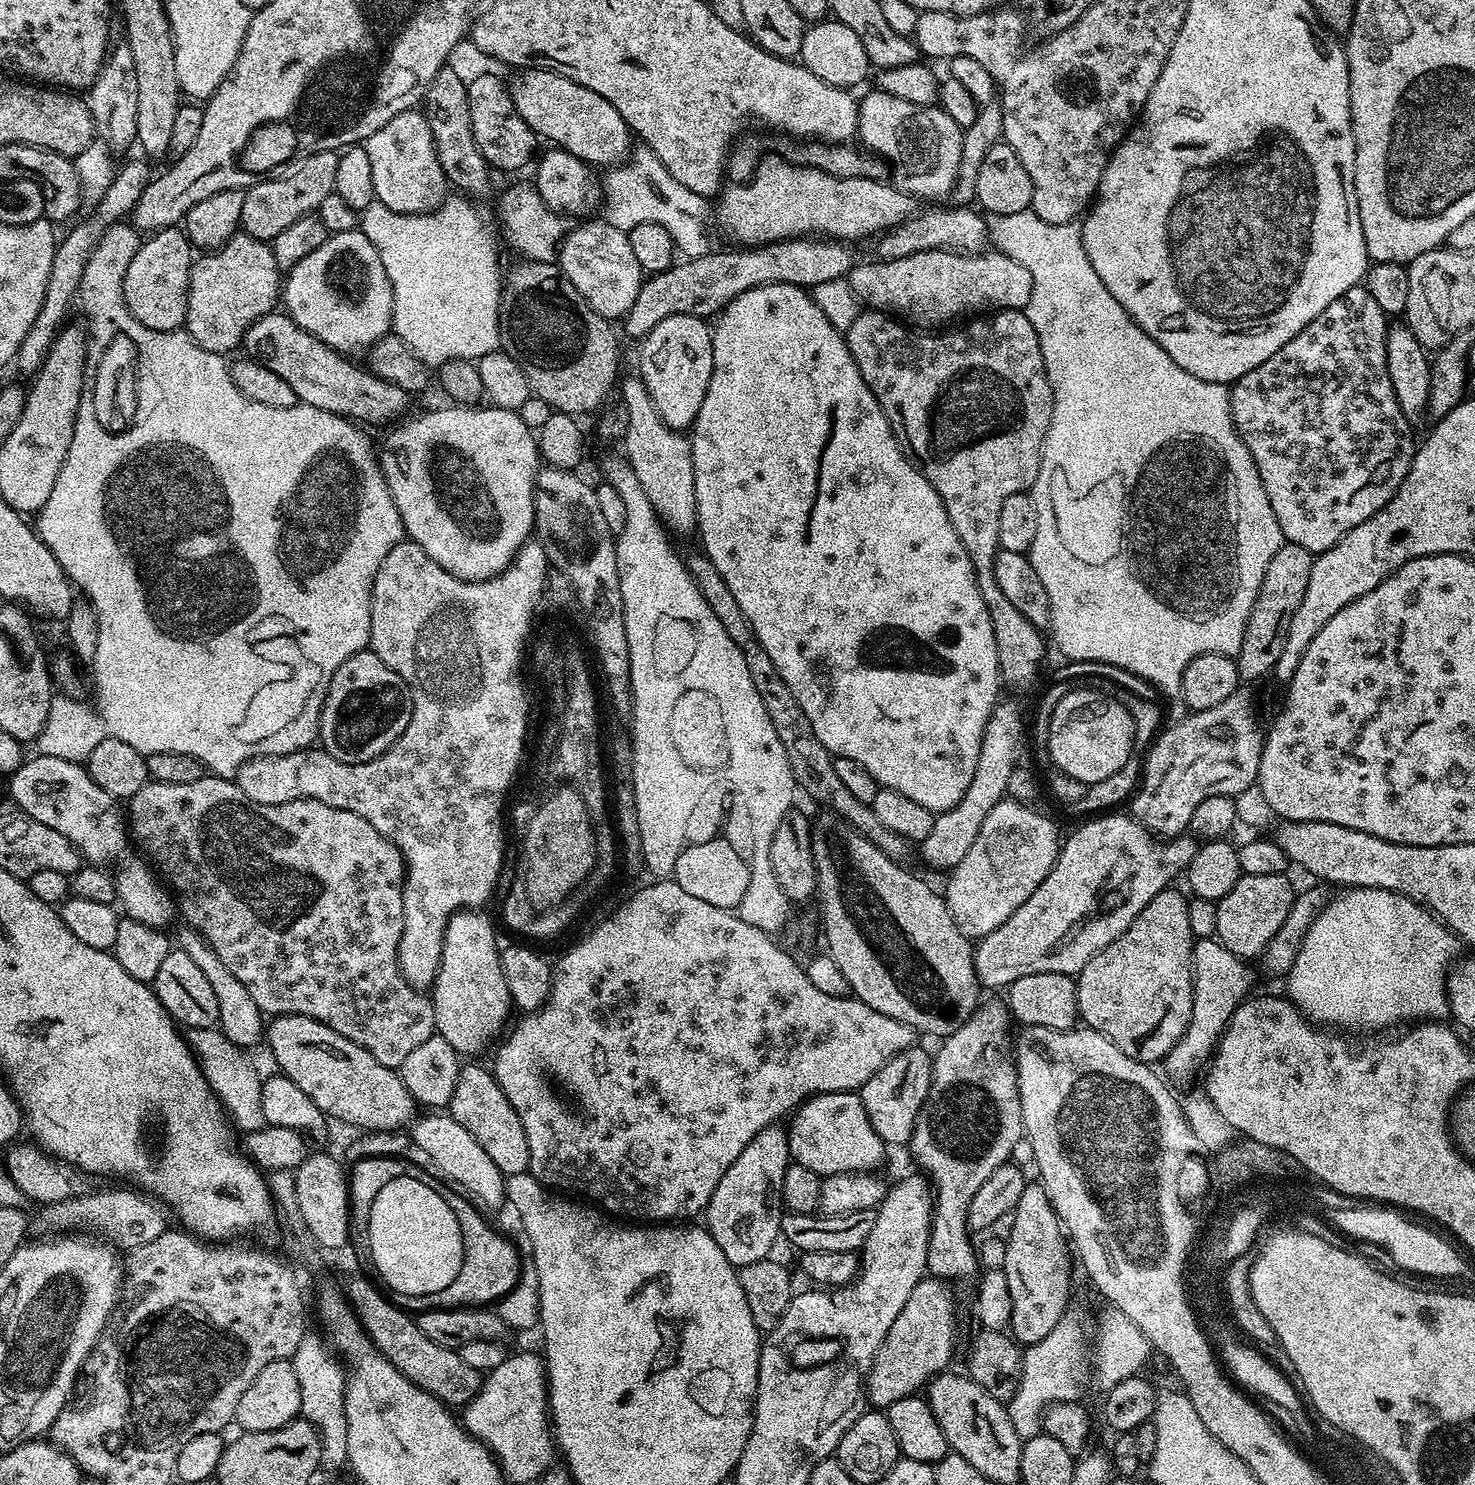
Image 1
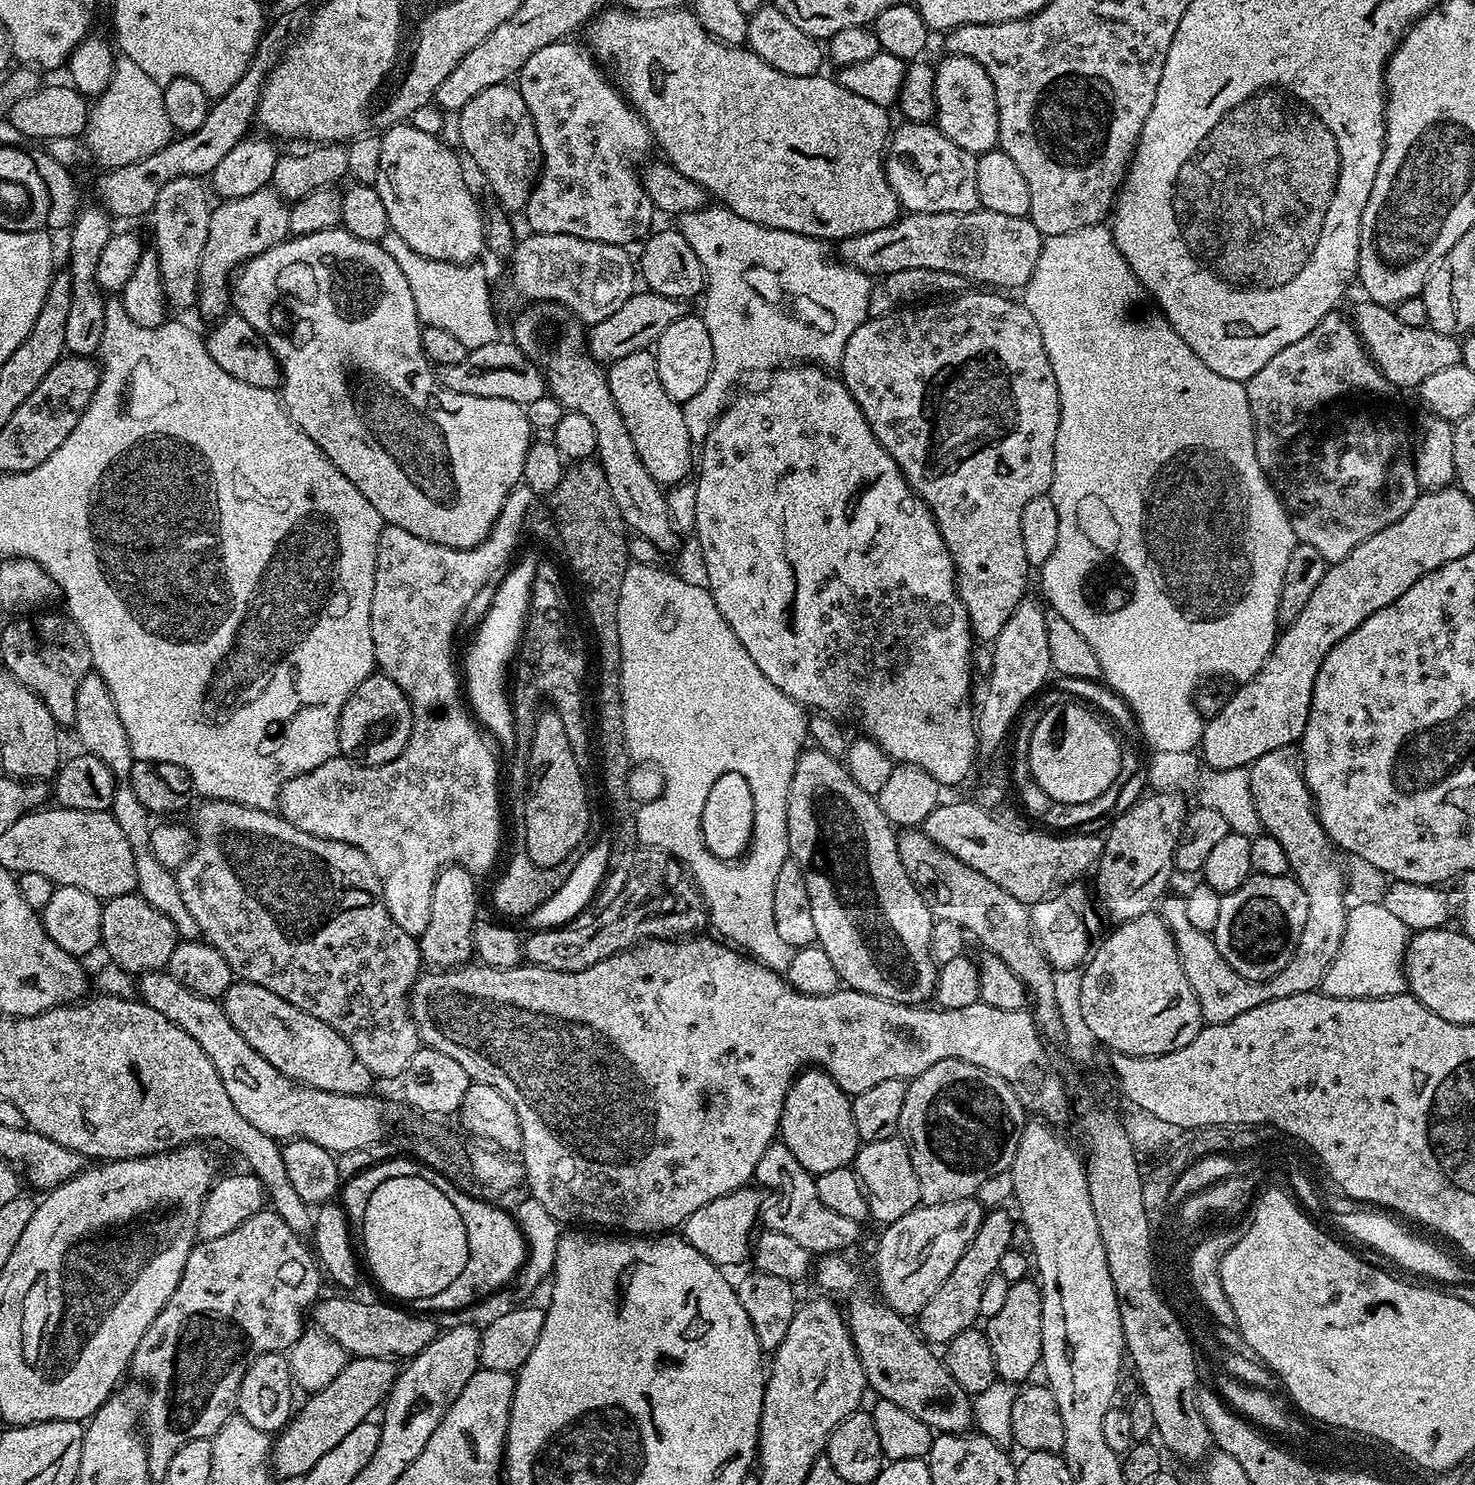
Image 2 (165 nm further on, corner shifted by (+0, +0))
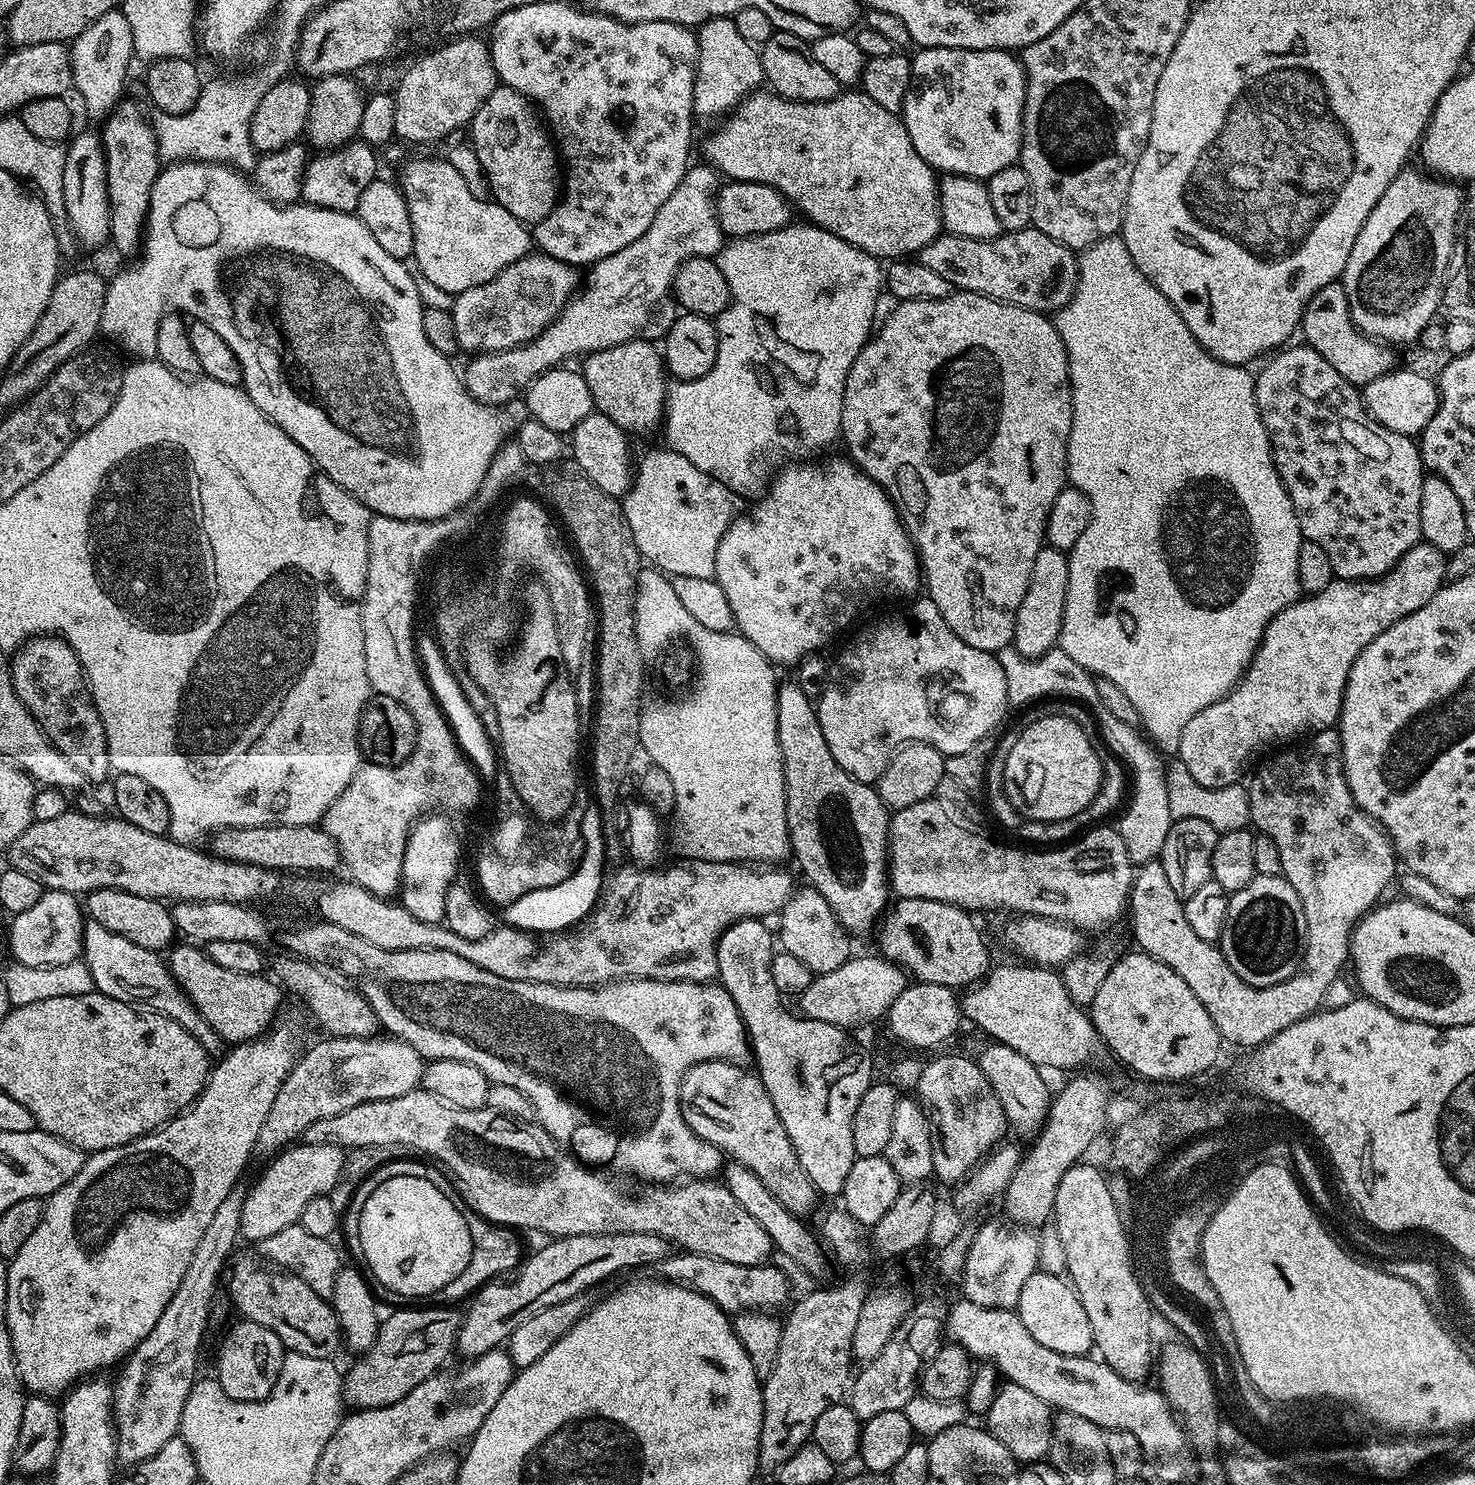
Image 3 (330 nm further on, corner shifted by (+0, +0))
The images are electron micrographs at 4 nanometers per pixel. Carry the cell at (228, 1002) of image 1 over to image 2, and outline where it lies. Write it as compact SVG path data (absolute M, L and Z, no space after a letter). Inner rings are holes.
M90 671L86 674L86 678L82 678L75 698L74 712L76 714L74 731L80 739L79 747L94 758L106 762L108 769L115 774L117 781L120 781L117 783L110 811L118 826L122 826L122 834L126 834L126 842L130 842L132 847L132 857L136 863L136 892L143 900L150 902L154 910L162 910L162 914L166 914L166 918L174 922L180 940L201 939L200 927L198 922L194 922L194 914L190 914L190 910L186 910L186 902L182 902L182 893L178 891L175 871L162 866L155 857L155 850L152 848L153 817L144 809L142 802L134 798L134 790L131 786L124 782L128 779L134 759L130 738L126 734L126 726L122 726L118 706L99 672Z

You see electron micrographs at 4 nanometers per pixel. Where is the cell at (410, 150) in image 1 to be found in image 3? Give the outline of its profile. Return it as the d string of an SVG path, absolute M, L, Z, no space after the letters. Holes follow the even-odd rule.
M447 158L440 160L412 160L400 172L398 177L400 193L406 198L410 210L410 222L414 226L414 250L412 256L420 267L419 275L429 280L440 292L459 294L474 286L490 282L506 266L518 262L518 258L529 255L534 241L531 231L510 214L501 204L489 198L474 198L461 177Z

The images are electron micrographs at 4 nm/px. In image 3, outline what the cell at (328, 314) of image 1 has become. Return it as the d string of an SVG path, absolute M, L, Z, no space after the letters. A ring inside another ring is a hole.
M194 160L169 163L161 167L154 182L142 247L129 264L132 264L129 268L122 269L113 280L107 281L100 332L108 335L117 344L117 349L125 348L132 358L152 358L156 356L158 322L169 313L192 315L193 321L210 326L210 330L219 334L222 342L234 350L234 358L238 358L238 366L242 370L242 387L254 406L258 406L258 410L262 410L262 414L266 414L268 421L274 422L279 431L290 434L293 445L306 450L309 461L335 487L358 498L369 513L399 520L441 520L457 512L476 495L494 454L509 439L518 422L525 419L523 407L518 406L513 412L507 412L507 407L484 404L469 394L463 379L452 369L453 361L438 354L438 350L426 342L426 333L422 330L426 304L420 301L420 292L416 289L417 277L408 273L409 265L405 261L390 258L390 254L378 246L374 234L366 230L359 216L351 212L315 208L303 202L281 206L269 200L243 171L224 163Z

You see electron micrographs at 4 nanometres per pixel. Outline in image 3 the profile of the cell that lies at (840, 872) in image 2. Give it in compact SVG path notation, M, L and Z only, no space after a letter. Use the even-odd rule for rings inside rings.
M795 682L781 683L776 690L778 714L778 742L784 763L784 793L788 819L788 843L796 864L804 871L811 887L826 898L830 910L849 933L868 932L883 917L889 907L888 887L888 825L890 809L871 783L855 780L842 766L838 766L836 753L826 746L820 720L816 717L813 697L807 696Z

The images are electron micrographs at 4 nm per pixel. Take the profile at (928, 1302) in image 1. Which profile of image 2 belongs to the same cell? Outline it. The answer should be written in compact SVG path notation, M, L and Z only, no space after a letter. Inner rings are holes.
M1002 1208L993 1209L985 1215L974 1242L958 1260L954 1272L920 1311L916 1324L925 1341L933 1345L947 1345L958 1334L977 1323L986 1282L999 1271L998 1266L1003 1254L1011 1249L1014 1242L1016 1228L1012 1226L1011 1218L1004 1211L1006 1210Z

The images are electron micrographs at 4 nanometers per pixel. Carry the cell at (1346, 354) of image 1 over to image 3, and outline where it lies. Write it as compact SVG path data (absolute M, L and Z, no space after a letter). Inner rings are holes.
M1303 342L1297 344L1297 348L1288 346L1277 351L1273 360L1255 373L1256 405L1266 426L1272 461L1286 486L1286 494L1290 494L1301 537L1322 546L1330 557L1333 577L1374 580L1385 576L1414 545L1421 543L1424 459L1413 437L1386 430L1369 414L1357 385L1346 382L1318 350Z

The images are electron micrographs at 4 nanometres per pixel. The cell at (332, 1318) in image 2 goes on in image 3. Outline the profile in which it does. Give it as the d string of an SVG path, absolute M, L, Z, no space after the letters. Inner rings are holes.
M253 1256L233 1259L227 1273L228 1294L233 1306L241 1312L239 1315L258 1326L266 1326L266 1330L274 1330L287 1351L310 1354L310 1358L335 1357L335 1352L341 1351L342 1337L331 1303L325 1297L314 1294L302 1278L290 1271L275 1266L256 1268L257 1257Z

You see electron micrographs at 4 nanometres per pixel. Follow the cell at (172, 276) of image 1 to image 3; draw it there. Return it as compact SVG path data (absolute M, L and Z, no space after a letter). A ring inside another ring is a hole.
M129 98L120 101L103 121L102 127L104 130L99 135L105 152L110 244L118 251L125 252L128 258L132 258L142 247L144 223L148 221L150 210L150 194L162 167L159 146L149 113L144 113L143 106L135 104Z

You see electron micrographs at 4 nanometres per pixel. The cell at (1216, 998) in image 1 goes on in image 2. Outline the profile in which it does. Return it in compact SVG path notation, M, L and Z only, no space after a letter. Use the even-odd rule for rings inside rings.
M1289 746L1270 750L1270 754L1262 754L1262 758L1251 764L1248 773L1250 794L1254 798L1254 810L1258 810L1260 827L1267 835L1282 842L1282 850L1286 850L1286 858L1290 858L1291 875L1302 886L1308 899L1306 930L1302 930L1302 938L1286 970L1269 980L1242 978L1242 974L1238 974L1238 970L1234 970L1234 966L1218 954L1218 946L1211 935L1196 929L1190 922L1184 896L1169 895L1159 905L1158 912L1168 923L1178 946L1186 978L1198 998L1205 1024L1225 1024L1230 1022L1230 1018L1238 1018L1238 1014L1246 1014L1246 1010L1254 1010L1254 1006L1262 1006L1274 998L1317 991L1324 983L1326 970L1330 970L1334 958L1338 958L1348 921L1344 876L1338 863L1338 852L1316 817L1316 809L1312 807L1312 795L1298 763L1297 749Z

